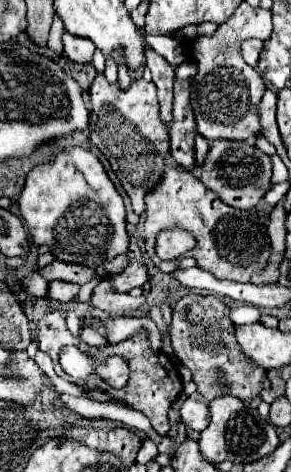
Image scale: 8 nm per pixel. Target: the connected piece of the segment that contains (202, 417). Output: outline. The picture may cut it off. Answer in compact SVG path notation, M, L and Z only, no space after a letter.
M187 398L183 402L183 408L181 408L181 420L187 428L195 430L195 432L201 432L209 426L209 408L207 404L203 404L201 400L195 400L195 398Z

